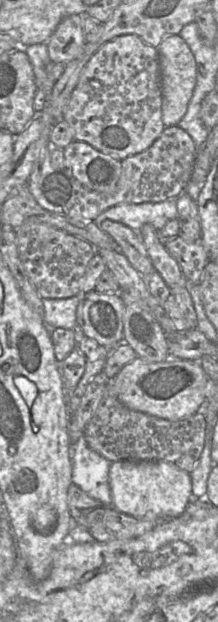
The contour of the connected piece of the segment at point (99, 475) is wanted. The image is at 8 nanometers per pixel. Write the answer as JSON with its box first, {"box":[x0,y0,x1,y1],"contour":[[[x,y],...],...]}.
{"box":[71,437,111,505],"contour":[[[84,437],[72,446],[71,460],[72,482],[90,497],[111,505],[108,478],[111,462],[93,451]]]}

